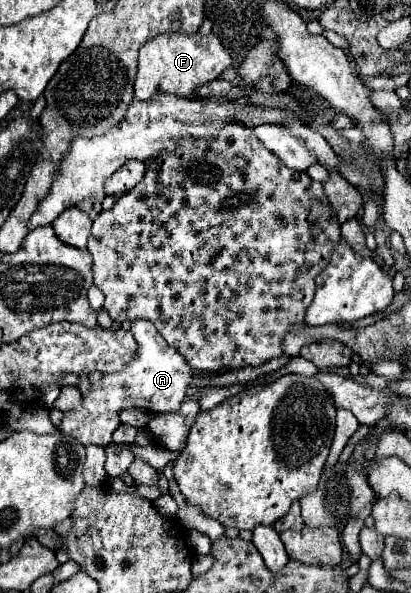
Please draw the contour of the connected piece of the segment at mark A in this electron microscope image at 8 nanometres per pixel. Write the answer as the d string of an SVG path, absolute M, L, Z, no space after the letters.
M135 320L131 328L133 336L139 342L137 356L129 366L125 366L119 374L105 374L101 382L91 386L91 394L83 396L83 404L79 410L65 412L61 422L61 430L73 438L77 438L83 446L107 446L111 442L113 430L117 430L119 412L123 408L141 406L149 412L177 412L179 404L187 396L187 386L193 382L193 368L185 362L185 358L171 348L161 334L157 334L155 326L147 320Z

